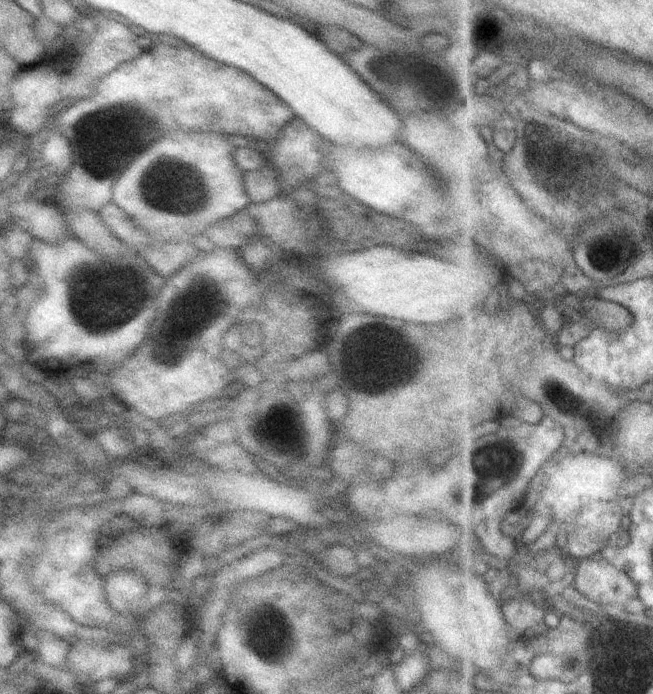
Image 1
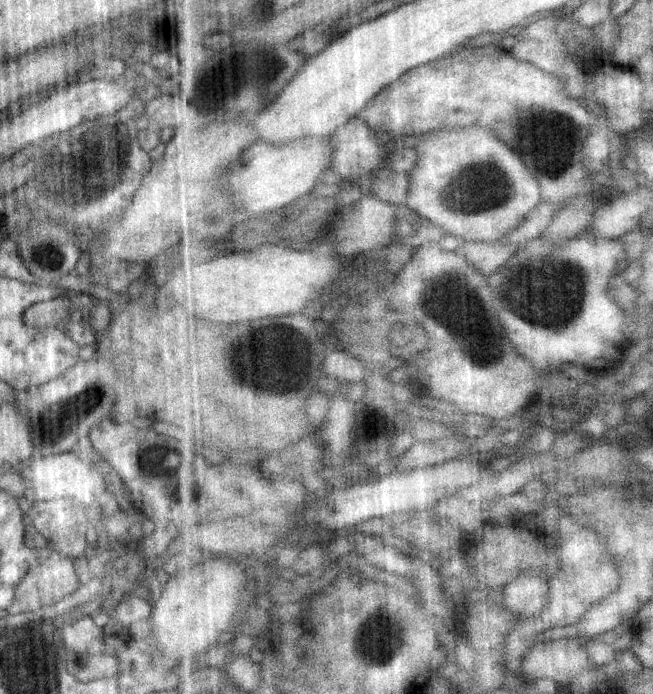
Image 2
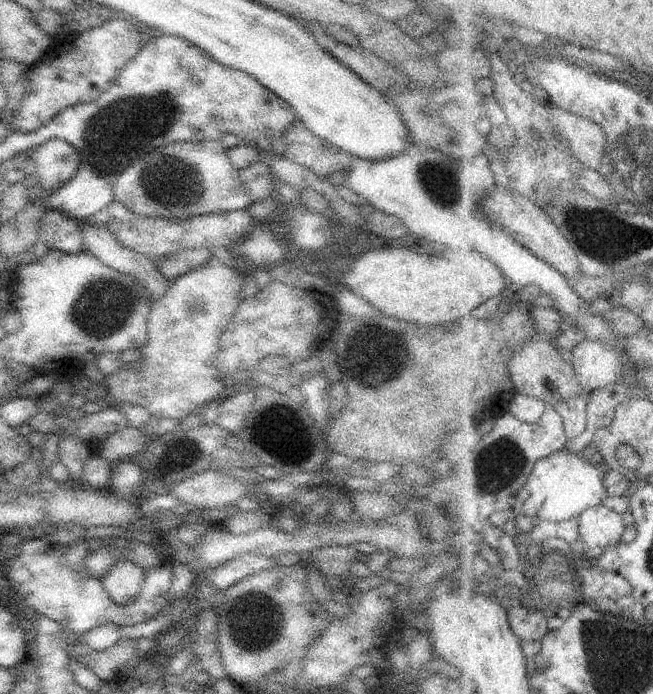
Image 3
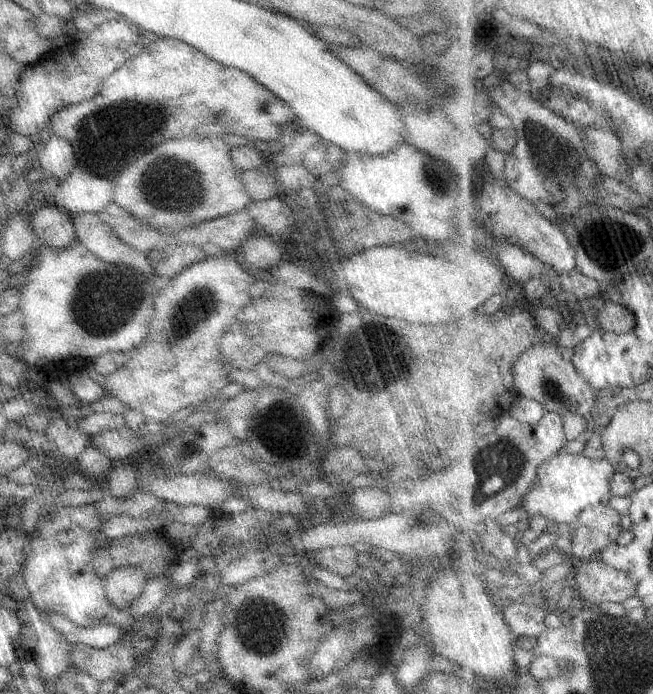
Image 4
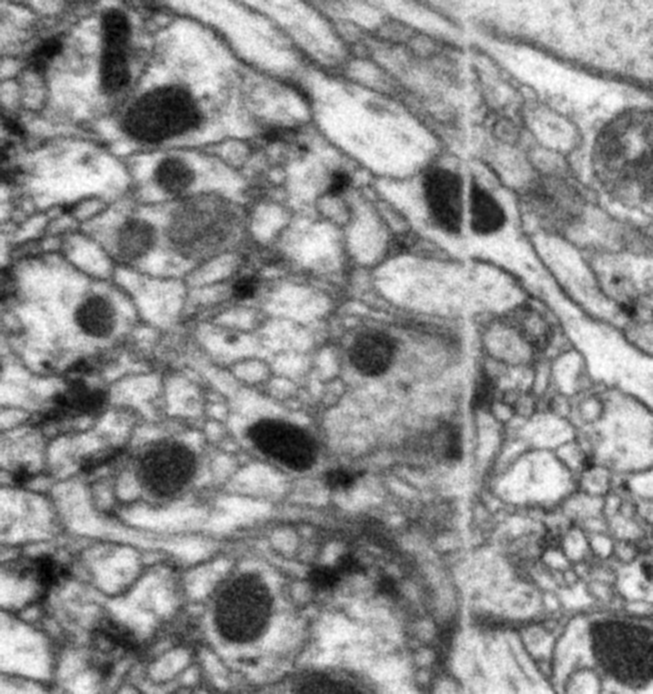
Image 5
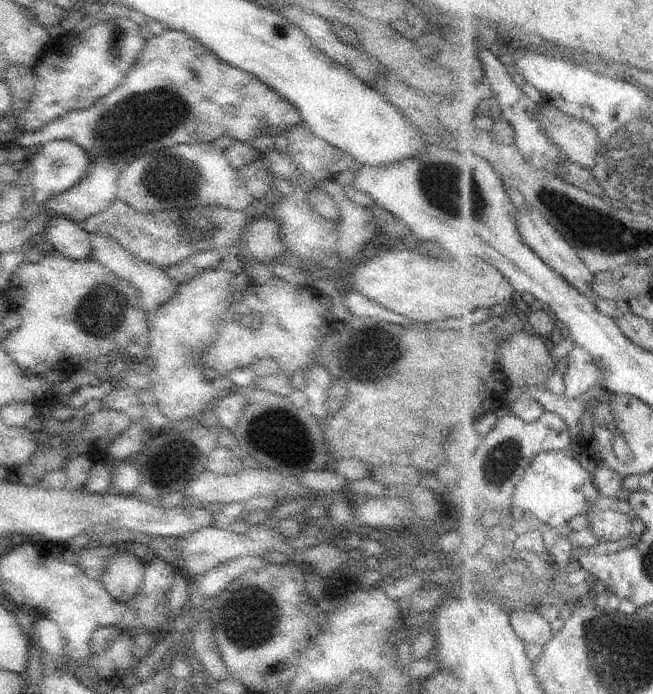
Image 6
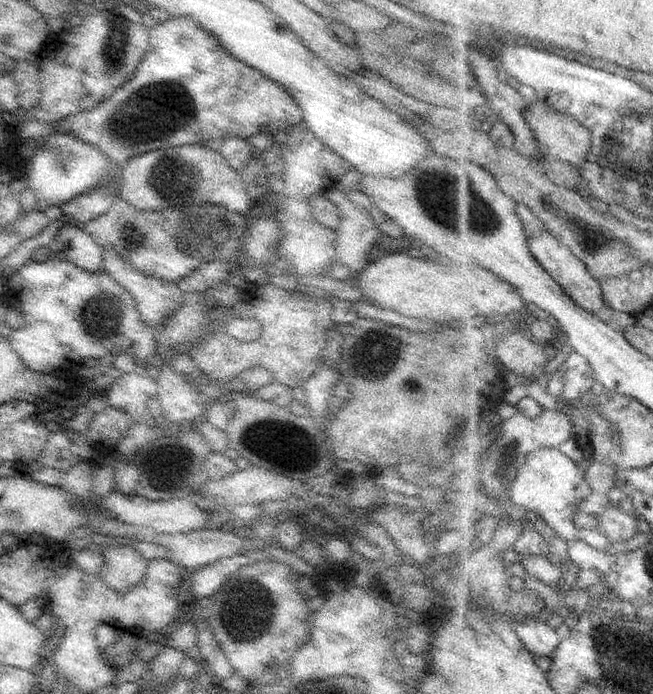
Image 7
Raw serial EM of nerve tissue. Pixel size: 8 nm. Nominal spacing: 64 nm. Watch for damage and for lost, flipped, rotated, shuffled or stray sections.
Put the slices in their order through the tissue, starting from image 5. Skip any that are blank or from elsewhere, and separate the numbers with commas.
5, 7, 6, 3, 4, 1, 2

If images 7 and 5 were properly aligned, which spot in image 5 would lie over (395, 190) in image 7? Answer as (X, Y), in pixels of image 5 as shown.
(400, 186)

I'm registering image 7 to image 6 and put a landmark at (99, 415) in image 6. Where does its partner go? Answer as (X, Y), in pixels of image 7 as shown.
(101, 412)

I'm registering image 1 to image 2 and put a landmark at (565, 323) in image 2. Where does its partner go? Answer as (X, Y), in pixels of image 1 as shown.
(87, 323)

